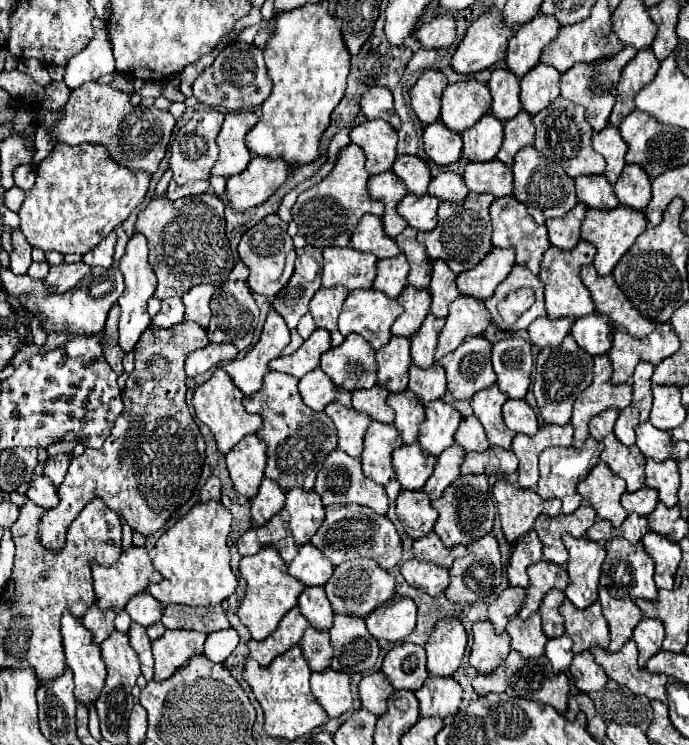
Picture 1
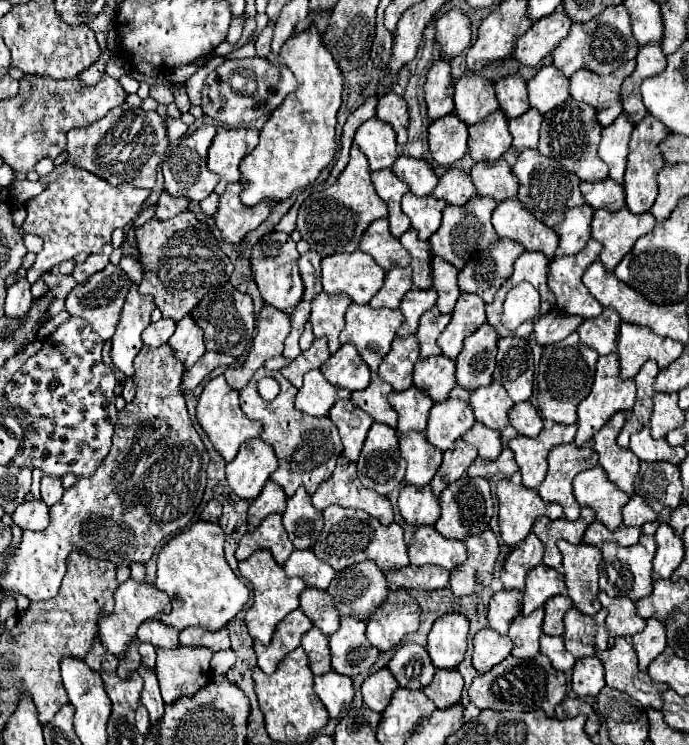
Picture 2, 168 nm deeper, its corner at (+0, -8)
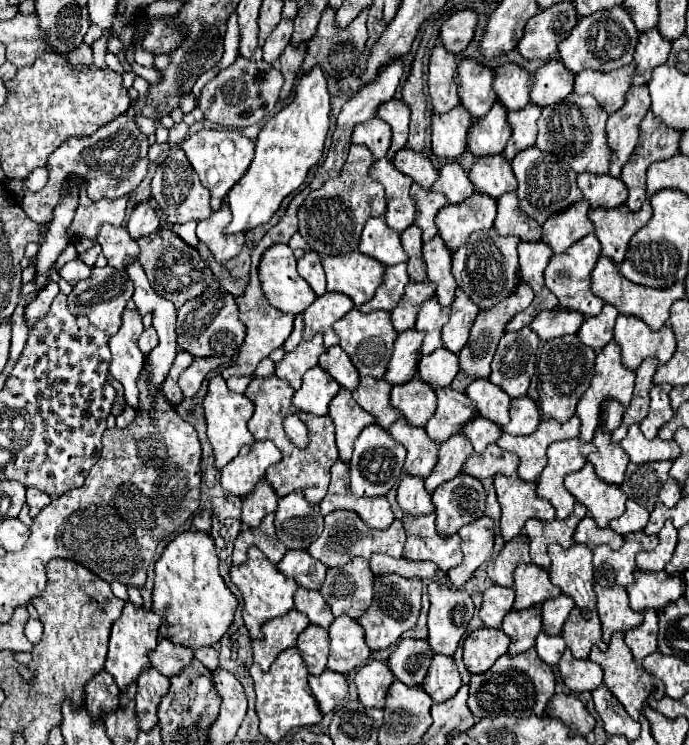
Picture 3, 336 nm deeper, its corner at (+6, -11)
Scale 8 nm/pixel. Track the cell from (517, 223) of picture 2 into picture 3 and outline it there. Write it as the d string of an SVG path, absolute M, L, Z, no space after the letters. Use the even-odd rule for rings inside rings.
M506 193L500 199L496 199L496 203L498 215L494 219L494 229L500 235L514 235L522 241L540 241L542 227L520 211L516 193Z

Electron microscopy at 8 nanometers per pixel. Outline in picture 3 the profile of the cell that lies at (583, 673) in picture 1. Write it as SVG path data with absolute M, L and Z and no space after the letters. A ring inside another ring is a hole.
M568 651L558 663L562 681L572 691L594 691L602 683L602 667L590 659L574 659Z

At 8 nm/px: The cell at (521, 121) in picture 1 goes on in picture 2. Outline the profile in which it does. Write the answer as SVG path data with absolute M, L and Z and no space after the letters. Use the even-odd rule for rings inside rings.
M530 108L528 112L524 112L518 118L510 118L510 134L512 134L512 146L508 148L508 152L502 156L510 166L516 164L516 158L522 150L526 148L536 148L538 144L538 130L542 124L542 114L536 112L534 108Z

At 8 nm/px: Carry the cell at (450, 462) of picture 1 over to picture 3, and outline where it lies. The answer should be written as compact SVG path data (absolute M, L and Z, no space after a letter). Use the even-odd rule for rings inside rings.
M460 433L452 435L452 439L442 443L440 453L438 453L438 463L436 463L434 471L430 473L430 477L424 481L426 491L432 493L438 485L454 479L472 453L474 453L474 449L472 449L470 441L466 441L466 437L462 437Z

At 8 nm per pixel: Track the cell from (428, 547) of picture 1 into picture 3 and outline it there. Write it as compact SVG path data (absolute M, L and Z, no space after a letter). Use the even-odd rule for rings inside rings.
M434 513L432 515L404 515L402 525L406 529L406 547L404 559L410 561L434 561L442 571L452 569L454 565L462 563L460 551L460 537L438 537L434 527Z

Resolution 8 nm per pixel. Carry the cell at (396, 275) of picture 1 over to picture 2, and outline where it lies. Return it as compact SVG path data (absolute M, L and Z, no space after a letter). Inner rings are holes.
M392 268L386 274L384 286L370 300L372 308L398 308L404 294L412 288L412 268Z

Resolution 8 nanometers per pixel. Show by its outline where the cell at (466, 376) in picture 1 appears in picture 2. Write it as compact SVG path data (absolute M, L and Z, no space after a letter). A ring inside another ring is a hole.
M488 322L464 340L464 348L456 358L456 382L460 386L476 390L492 382L496 342L498 334Z

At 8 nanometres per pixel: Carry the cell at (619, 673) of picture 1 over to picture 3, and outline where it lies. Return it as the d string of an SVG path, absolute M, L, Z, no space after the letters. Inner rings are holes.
M614 633L606 651L600 651L598 647L592 647L588 659L594 661L594 663L598 663L604 669L604 685L614 693L614 697L618 697L618 701L624 705L624 709L628 711L628 715L632 719L638 721L640 709L644 707L644 703L648 701L648 697L654 697L654 699L662 699L664 697L664 683L660 679L656 679L654 675L646 673L632 659L632 653L630 653L630 649L624 643L624 633Z

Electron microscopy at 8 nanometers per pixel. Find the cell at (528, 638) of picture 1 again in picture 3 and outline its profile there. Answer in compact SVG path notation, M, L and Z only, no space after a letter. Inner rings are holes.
M534 605L522 611L510 611L502 623L502 631L510 637L508 655L514 657L514 655L520 655L532 649L534 639L540 633L540 629L542 629L540 607Z

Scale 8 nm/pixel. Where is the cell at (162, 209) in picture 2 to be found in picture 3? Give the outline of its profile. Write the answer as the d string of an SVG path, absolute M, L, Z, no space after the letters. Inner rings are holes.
M144 201L140 203L134 211L132 211L132 217L126 225L128 233L132 239L140 239L144 235L150 235L154 231L160 229L160 219L158 219L158 213L156 209L150 205L150 201Z

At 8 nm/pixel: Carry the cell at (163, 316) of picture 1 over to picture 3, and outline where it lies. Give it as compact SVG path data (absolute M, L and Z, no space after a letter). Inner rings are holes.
M154 327L144 329L144 333L142 333L140 339L138 339L138 347L140 347L140 351L142 351L144 355L148 355L156 345L158 345L158 335L156 335Z

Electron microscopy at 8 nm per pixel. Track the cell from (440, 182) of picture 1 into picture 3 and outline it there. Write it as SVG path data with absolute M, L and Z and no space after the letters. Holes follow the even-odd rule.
M458 163L444 165L438 173L438 179L432 185L432 189L446 195L448 203L460 203L466 197L470 197L470 193L474 193L474 187L468 181L466 171Z

